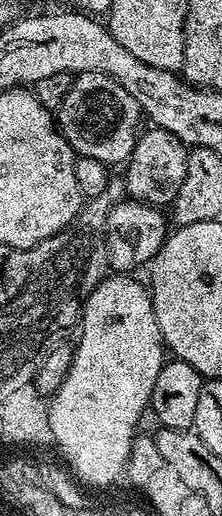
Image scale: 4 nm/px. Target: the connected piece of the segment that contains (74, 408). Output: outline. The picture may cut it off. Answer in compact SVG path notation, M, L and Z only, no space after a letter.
M107 276L99 282L98 287L93 290L89 298L86 300L85 306L82 308L82 317L80 319L80 331L82 335L78 338L78 346L73 347L74 359L70 365L68 376L64 380L64 384L58 393L53 395L52 401L49 403L50 412L50 433L49 437L54 438L54 442L58 445L60 453L66 457L65 465L69 467L77 477L81 479L87 486L110 486L118 477L122 478L124 471L127 469L127 462L130 459L131 451L136 445L136 433L134 429L138 426L138 421L142 418L142 413L147 413L150 397L152 396L152 384L156 384L156 376L160 376L160 368L164 364L164 357L162 358L162 350L164 354L164 343L162 340L162 333L156 324L156 312L154 311L154 302L150 298L150 291L145 285L142 286L134 278L126 278L130 276Z

